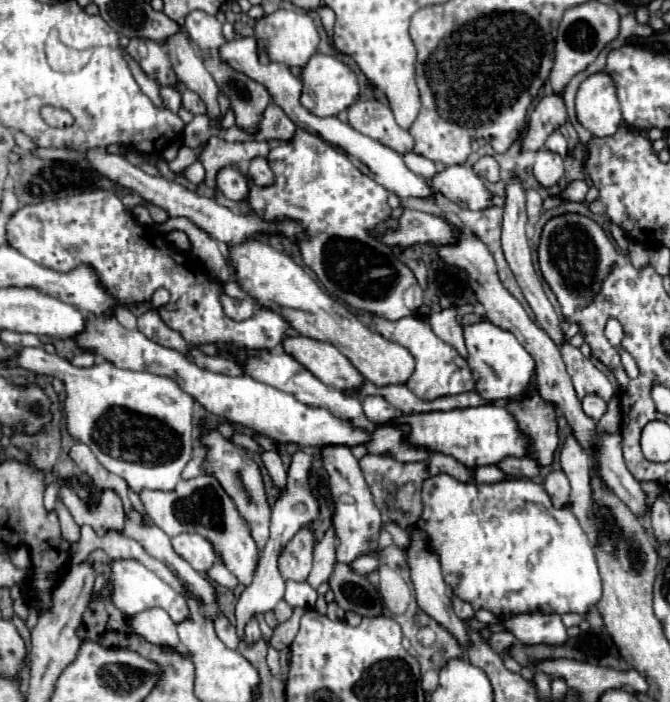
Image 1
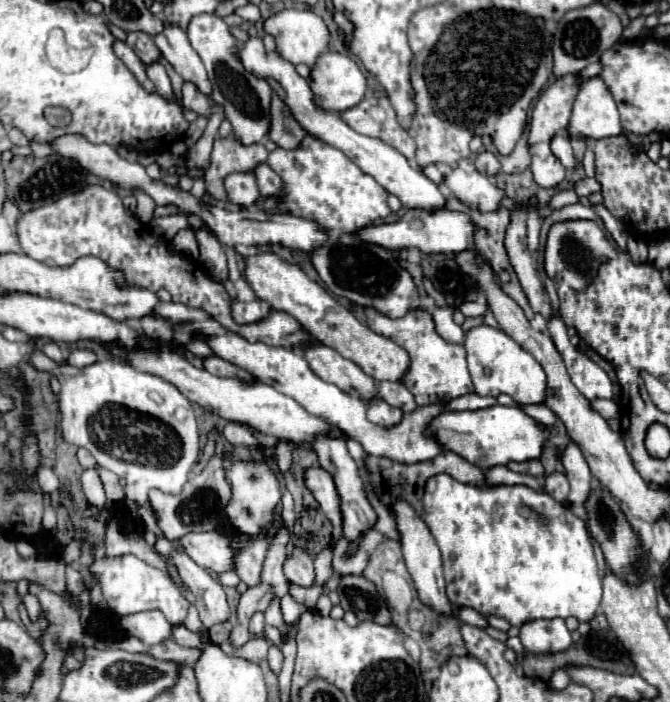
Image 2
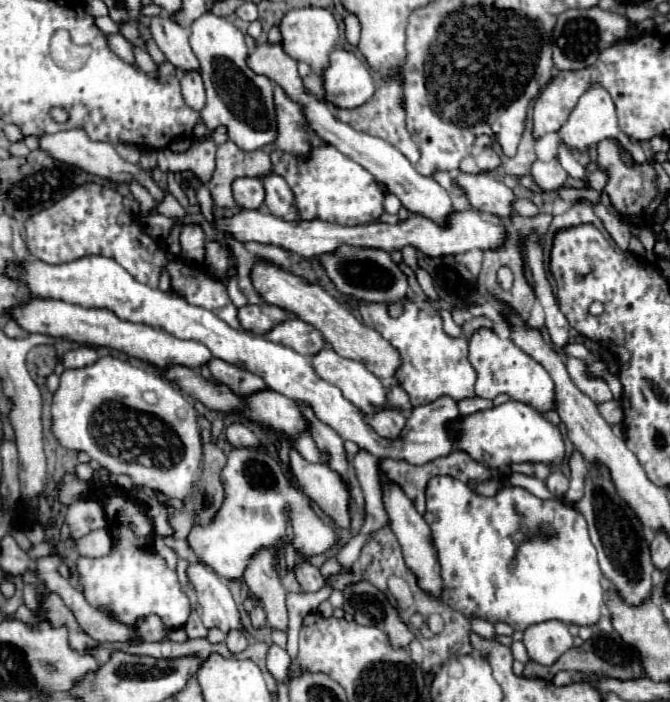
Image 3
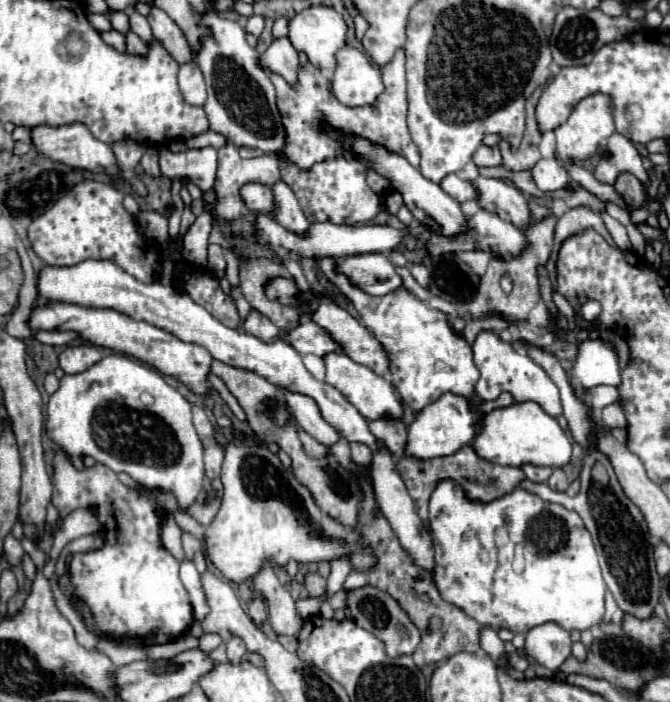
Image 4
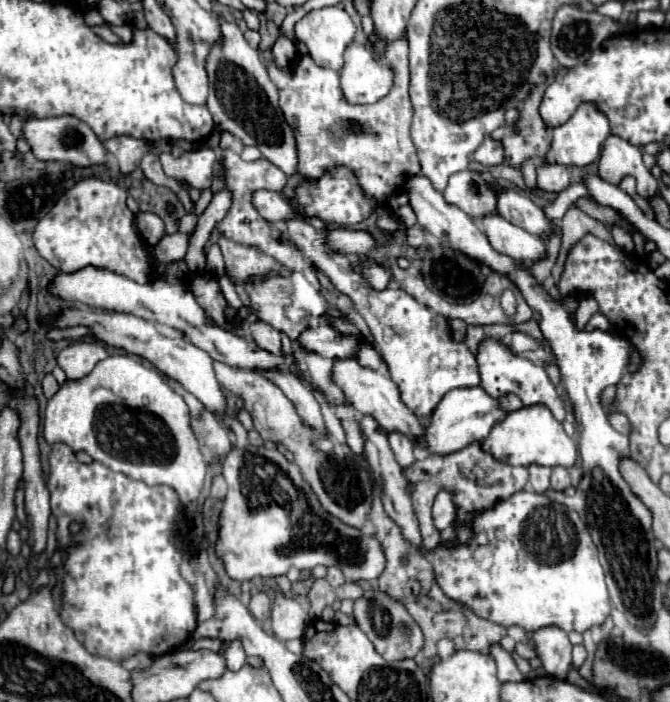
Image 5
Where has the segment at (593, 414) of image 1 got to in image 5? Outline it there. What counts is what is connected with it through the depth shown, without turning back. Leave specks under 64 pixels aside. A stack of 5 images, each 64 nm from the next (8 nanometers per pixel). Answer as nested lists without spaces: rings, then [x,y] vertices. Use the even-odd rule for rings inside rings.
[[[606,412],[606,416],[608,416],[608,422],[612,424],[614,430],[618,430],[622,434],[630,434],[630,422],[622,412]]]

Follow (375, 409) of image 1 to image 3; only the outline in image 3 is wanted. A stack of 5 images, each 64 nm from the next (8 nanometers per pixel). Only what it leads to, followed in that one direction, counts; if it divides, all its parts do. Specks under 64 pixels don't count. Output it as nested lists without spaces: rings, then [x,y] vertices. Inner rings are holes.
[[[380,408],[380,412],[374,412],[370,418],[368,418],[370,426],[380,434],[380,436],[386,436],[386,438],[396,438],[406,422],[404,414],[398,410],[398,408]]]

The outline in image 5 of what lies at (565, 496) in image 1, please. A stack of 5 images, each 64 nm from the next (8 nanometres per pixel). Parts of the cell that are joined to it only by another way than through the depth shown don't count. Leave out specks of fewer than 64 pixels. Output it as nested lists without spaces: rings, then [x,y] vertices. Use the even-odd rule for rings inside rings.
[[[556,466],[552,468],[552,478],[550,478],[550,488],[552,490],[566,490],[570,486],[570,476],[564,468]]]

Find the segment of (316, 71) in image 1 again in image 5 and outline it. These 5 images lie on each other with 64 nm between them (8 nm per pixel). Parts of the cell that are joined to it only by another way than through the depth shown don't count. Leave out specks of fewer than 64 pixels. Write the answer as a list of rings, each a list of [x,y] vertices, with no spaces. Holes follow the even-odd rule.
[[[350,44],[348,52],[344,52],[344,68],[340,68],[340,90],[344,92],[344,100],[350,104],[372,104],[388,94],[392,88],[392,70],[382,62],[382,58],[368,46]]]

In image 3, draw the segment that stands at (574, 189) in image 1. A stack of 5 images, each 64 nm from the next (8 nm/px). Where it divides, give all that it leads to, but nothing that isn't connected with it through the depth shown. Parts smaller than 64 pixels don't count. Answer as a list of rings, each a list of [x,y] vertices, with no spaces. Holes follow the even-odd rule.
[[[598,168],[596,172],[588,174],[586,186],[592,188],[592,190],[596,190],[596,192],[602,192],[604,186],[606,186],[606,182],[608,182],[608,174],[606,174],[606,170],[600,170],[600,168]]]

